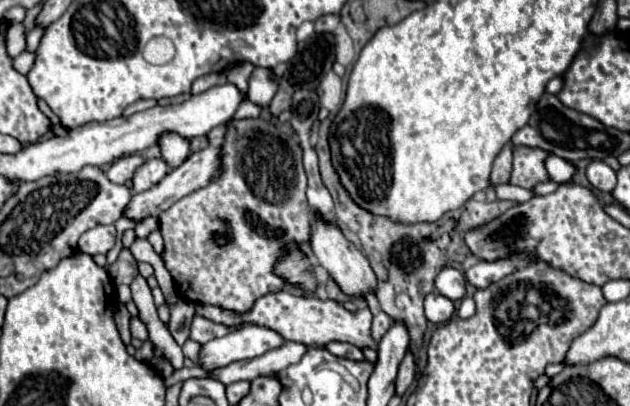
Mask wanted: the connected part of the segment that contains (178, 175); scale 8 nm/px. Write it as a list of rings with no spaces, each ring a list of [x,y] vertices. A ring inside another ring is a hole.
[[[217,143],[209,145],[203,151],[197,151],[197,153],[189,155],[179,167],[171,169],[153,189],[143,191],[143,193],[135,193],[131,197],[131,201],[127,203],[127,207],[123,211],[123,217],[133,219],[133,221],[143,221],[145,217],[159,217],[159,213],[169,209],[175,201],[179,201],[181,197],[189,195],[191,191],[195,191],[199,187],[205,187],[213,177],[217,177],[217,165],[219,165],[219,145]]]

